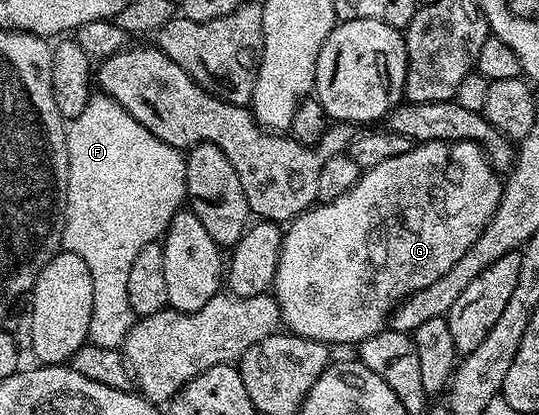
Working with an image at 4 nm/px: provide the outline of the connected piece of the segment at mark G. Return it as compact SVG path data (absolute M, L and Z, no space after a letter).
M426 141L413 144L406 155L394 155L394 159L386 159L386 163L378 163L378 167L365 169L360 178L350 191L338 195L332 201L317 203L299 217L292 218L290 224L283 230L280 238L280 254L278 255L278 267L272 280L271 292L274 294L280 308L280 319L283 328L289 333L295 333L298 337L323 341L329 347L335 345L359 346L361 341L370 339L375 333L379 333L389 324L392 310L400 302L405 301L411 293L422 291L422 287L430 287L434 279L442 279L466 251L470 251L472 244L482 235L482 231L490 223L498 203L502 199L501 174L497 173L486 159L486 155L474 143L469 141Z

